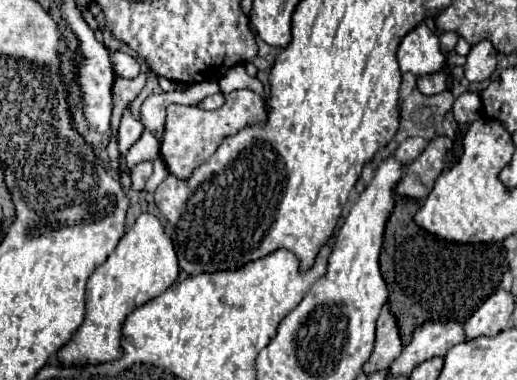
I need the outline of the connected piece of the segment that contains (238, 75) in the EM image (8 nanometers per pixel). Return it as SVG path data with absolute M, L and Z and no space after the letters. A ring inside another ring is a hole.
M238 64L236 68L230 68L222 78L220 78L220 90L224 94L232 92L232 90L238 90L238 88L248 88L248 90L254 90L256 94L260 94L264 98L264 86L258 78L250 78L244 70L242 64Z

